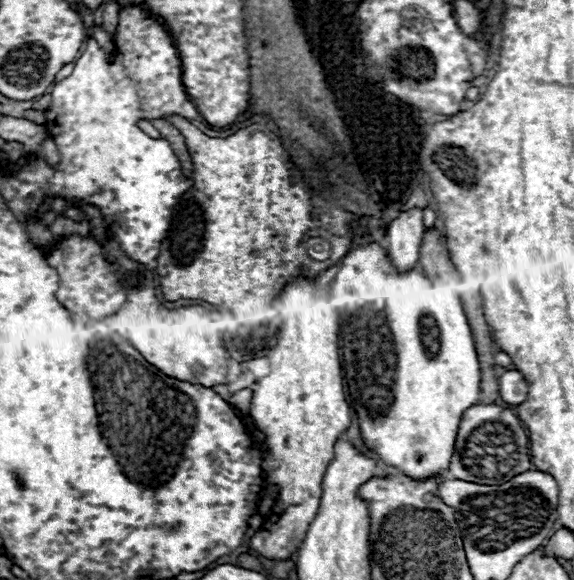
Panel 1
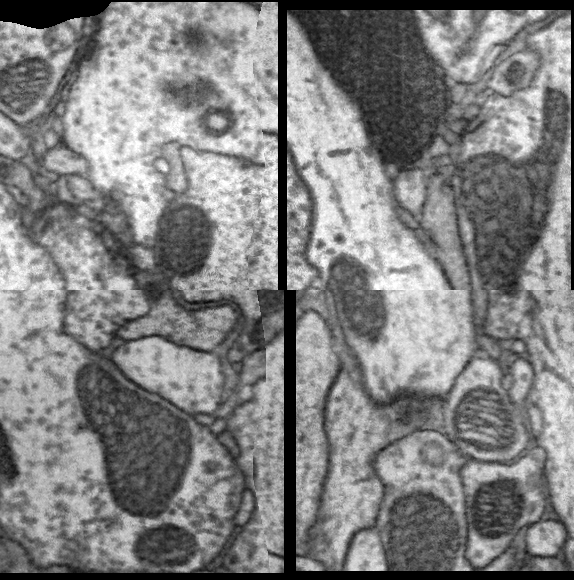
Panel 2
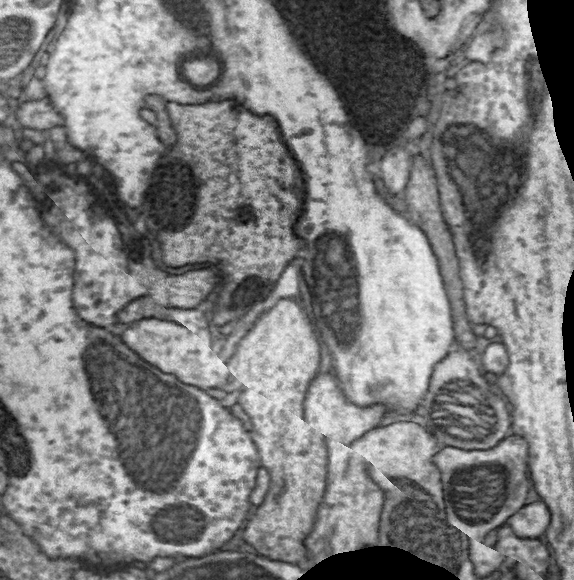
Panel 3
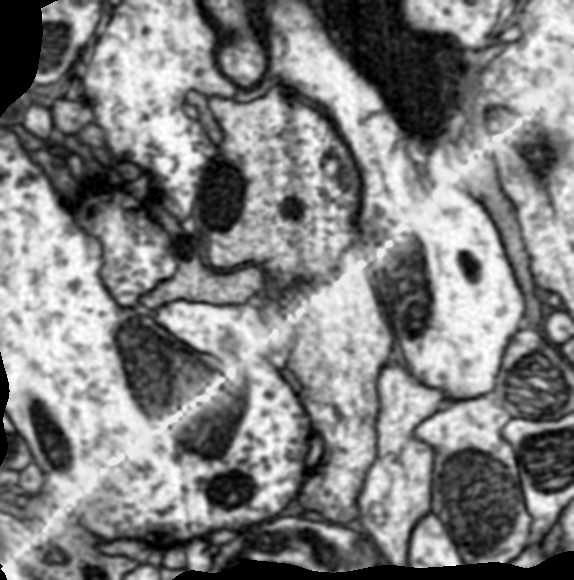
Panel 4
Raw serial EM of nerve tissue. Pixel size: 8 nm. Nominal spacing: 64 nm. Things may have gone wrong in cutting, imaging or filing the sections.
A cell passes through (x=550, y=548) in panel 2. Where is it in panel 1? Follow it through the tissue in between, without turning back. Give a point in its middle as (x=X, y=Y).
(x=564, y=545)

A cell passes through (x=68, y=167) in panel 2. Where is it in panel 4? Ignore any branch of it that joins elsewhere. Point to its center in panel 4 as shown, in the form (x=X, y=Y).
(x=69, y=116)

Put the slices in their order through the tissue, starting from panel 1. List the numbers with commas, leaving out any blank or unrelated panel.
1, 4, 3, 2

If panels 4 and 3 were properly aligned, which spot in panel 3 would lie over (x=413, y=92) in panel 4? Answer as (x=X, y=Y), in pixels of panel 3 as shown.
(x=370, y=104)

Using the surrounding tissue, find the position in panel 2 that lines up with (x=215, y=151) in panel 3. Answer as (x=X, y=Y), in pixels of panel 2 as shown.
(x=228, y=200)

